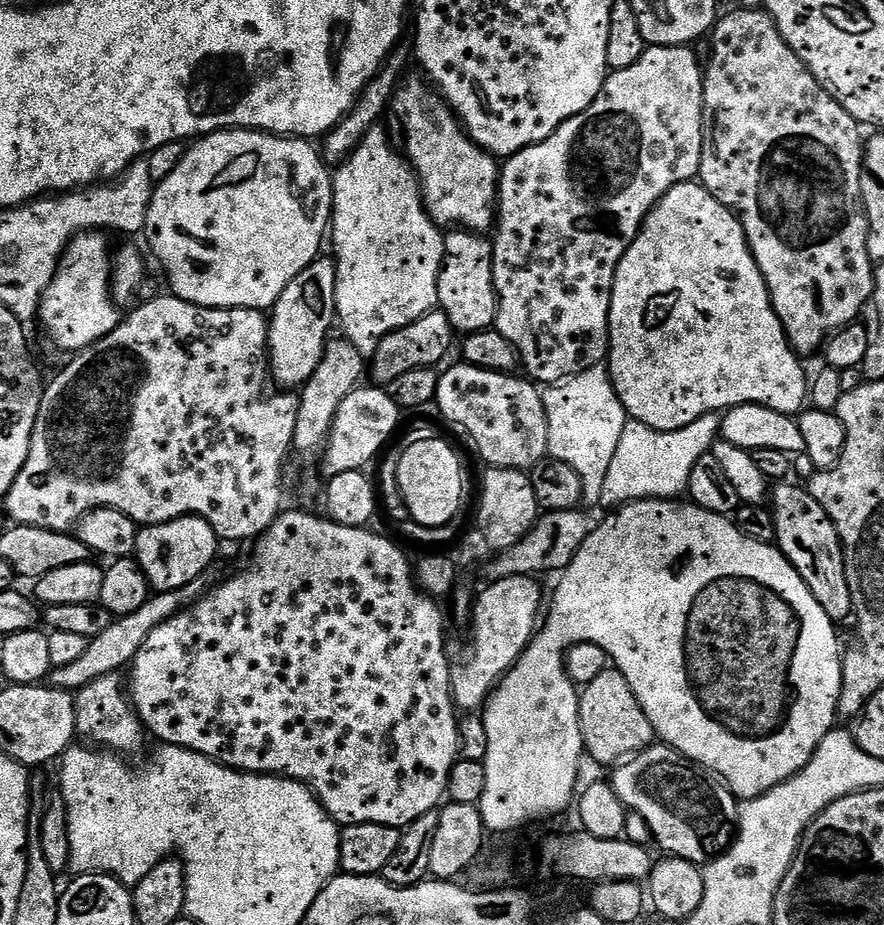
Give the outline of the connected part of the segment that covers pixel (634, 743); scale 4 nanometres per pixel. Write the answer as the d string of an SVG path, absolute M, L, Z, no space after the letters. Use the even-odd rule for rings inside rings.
M609 666L594 682L583 685L580 695L581 732L587 759L615 766L638 752L645 752L657 739L656 728L638 702L630 682L615 666Z

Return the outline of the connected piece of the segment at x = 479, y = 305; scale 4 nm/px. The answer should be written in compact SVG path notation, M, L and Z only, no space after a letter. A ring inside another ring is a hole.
M452 230L444 237L444 261L440 267L440 277L438 278L438 308L446 314L446 318L451 322L453 329L460 334L471 334L473 332L489 331L496 323L496 287L494 286L494 274L492 273L492 240L483 235L467 230Z

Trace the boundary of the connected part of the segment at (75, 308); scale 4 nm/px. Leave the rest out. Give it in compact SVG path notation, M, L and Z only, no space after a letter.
M96 230L73 236L64 249L56 277L40 300L38 324L48 328L57 346L67 354L83 352L91 344L97 344L113 332L122 319L121 309L112 299L110 250L108 252L108 240L104 236L107 235Z

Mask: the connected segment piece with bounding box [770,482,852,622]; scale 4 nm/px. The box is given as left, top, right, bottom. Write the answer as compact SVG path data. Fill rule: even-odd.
M780 482L771 489L770 511L776 520L776 538L781 554L798 570L802 582L818 598L818 606L826 610L834 622L852 616L852 595L846 582L844 551L838 538L838 530L822 506L809 494L807 487L800 488L793 482Z

